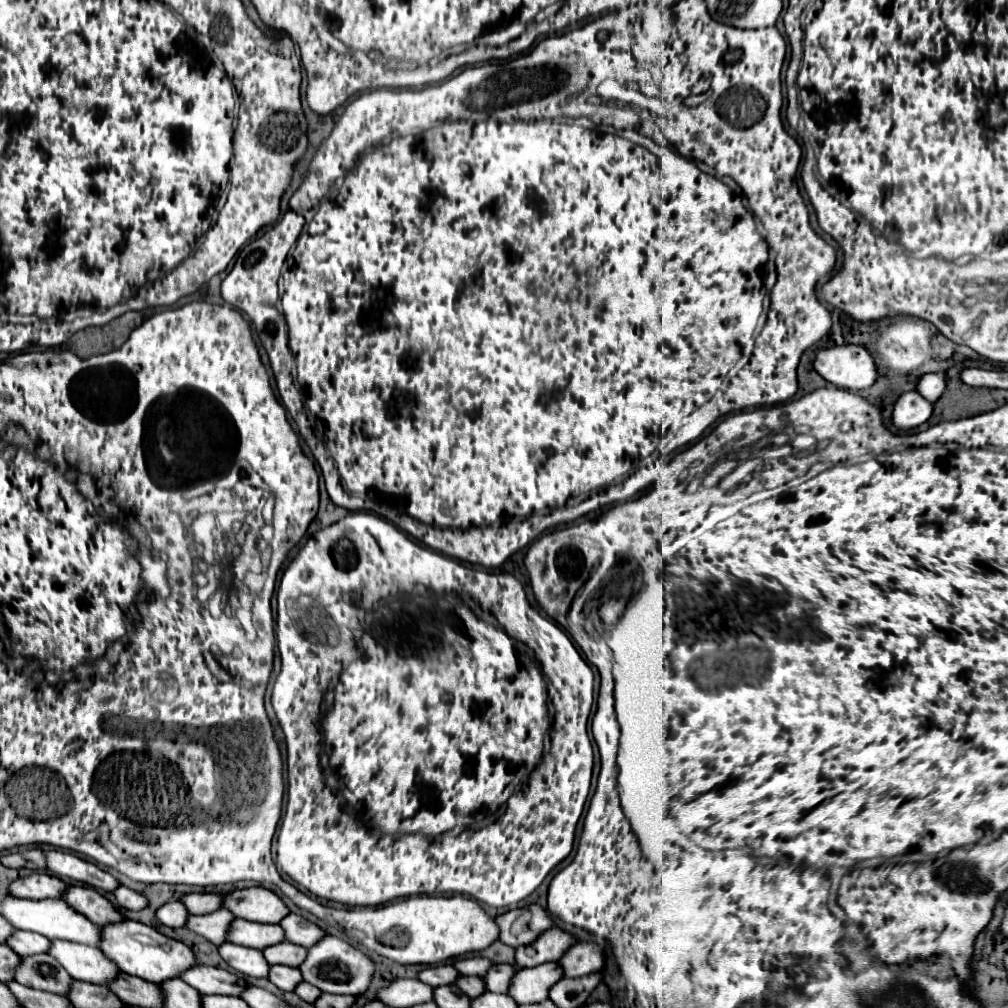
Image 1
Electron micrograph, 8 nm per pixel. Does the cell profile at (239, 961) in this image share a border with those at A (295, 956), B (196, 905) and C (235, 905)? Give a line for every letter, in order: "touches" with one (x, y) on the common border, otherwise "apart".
A: touches (264, 958)
B: apart
C: apart

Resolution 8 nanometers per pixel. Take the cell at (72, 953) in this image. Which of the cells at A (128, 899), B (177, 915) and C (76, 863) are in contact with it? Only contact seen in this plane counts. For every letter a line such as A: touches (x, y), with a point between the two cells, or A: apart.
A: apart
B: apart
C: apart

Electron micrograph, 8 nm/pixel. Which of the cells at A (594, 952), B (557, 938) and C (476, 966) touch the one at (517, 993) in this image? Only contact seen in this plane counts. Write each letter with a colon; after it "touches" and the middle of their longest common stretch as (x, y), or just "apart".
A: touches (559, 969)
B: touches (538, 964)
C: apart

